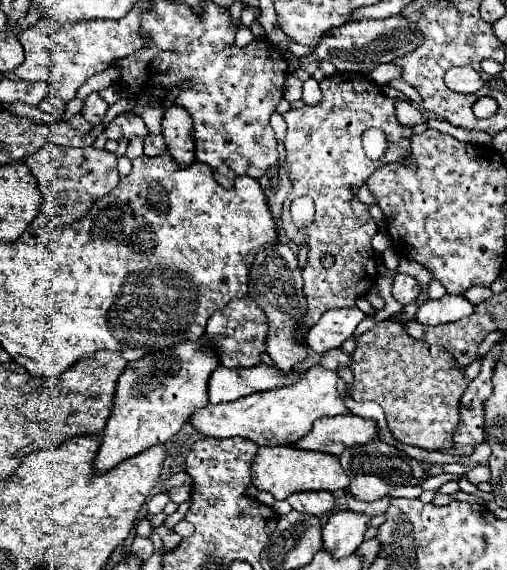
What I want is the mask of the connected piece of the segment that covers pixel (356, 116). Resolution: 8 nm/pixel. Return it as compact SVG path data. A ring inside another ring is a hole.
M336 72L326 76L320 82L320 88L324 98L318 106L302 106L284 114L288 124L284 148L292 192L282 206L282 230L292 242L308 242L310 248L308 262L302 268L304 294L308 300L306 328L312 328L316 320L332 308L356 306L356 298L366 296L378 280L376 254L370 244L378 226L372 220L368 206L358 200L356 188L364 186L370 174L384 166L386 160L368 160L362 148L362 132L368 128L384 130L388 140L398 140L392 142L390 148L400 144L402 156L406 156L404 150L410 150L410 138L414 134L410 126L402 126L396 120L396 100L388 98L366 74ZM296 196L310 196L316 204L312 224L302 228L298 228L290 218L290 202ZM324 252L336 254L336 262L328 270L320 264Z

